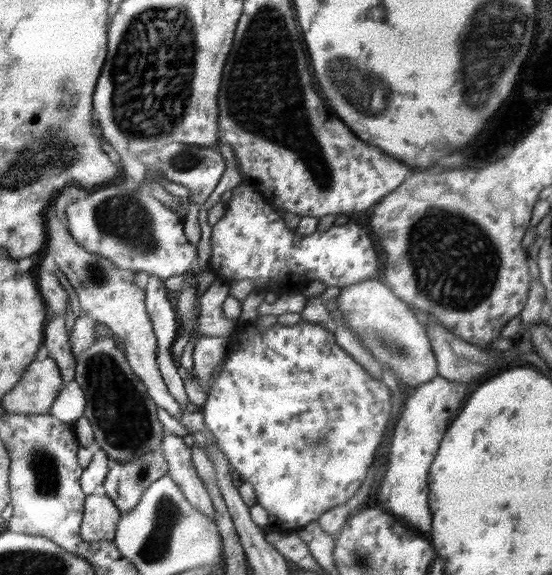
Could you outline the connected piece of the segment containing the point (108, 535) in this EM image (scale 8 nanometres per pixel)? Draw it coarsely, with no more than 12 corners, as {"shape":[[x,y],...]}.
{"shape":[[85,496],[80,538],[112,542],[121,512],[106,496]]}

